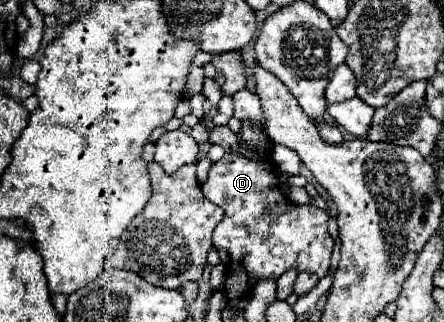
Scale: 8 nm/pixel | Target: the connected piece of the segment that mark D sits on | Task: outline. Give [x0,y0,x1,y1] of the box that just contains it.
[201,154,333,300]

